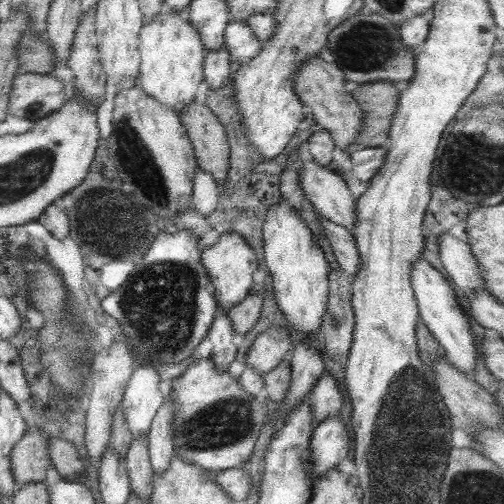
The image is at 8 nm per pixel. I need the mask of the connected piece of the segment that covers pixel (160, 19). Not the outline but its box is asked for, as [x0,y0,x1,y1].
[138,7,231,112]

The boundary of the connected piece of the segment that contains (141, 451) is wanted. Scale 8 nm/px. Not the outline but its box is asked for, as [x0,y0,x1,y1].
[124,438,152,502]

